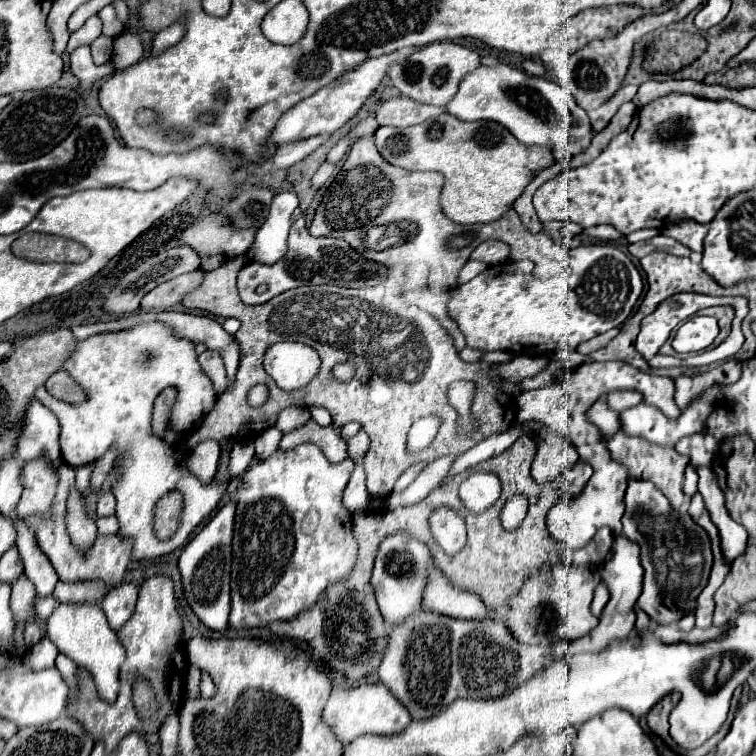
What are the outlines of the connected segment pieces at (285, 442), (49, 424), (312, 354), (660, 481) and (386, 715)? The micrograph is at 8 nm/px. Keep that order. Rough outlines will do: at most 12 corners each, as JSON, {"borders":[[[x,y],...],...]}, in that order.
{"borders":[[[309,420],[283,436],[281,450],[317,444],[329,462],[347,458],[347,444],[335,426]],[[31,400],[15,456],[23,462],[59,456],[59,422]],[[279,342],[265,372],[281,390],[307,386],[321,368],[317,350]],[[617,432],[609,440],[629,478],[651,480],[681,508],[687,456]],[[377,682],[335,686],[323,722],[341,744],[397,734],[411,716]]]}

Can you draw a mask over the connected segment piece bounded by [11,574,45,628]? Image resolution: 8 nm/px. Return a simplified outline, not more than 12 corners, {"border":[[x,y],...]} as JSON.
{"border":[[21,574],[13,582],[11,608],[16,624],[33,618],[35,586]]}

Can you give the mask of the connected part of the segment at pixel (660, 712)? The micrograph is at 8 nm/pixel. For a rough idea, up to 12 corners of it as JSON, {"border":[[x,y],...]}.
{"border":[[669,694],[665,706],[661,700],[649,710],[647,724],[669,746],[671,708],[677,704],[679,694]]}

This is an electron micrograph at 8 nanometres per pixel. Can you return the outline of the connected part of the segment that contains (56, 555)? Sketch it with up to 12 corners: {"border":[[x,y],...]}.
{"border":[[59,466],[51,518],[25,516],[61,582],[119,586],[131,542],[99,536],[71,544],[65,504],[75,468]]}

